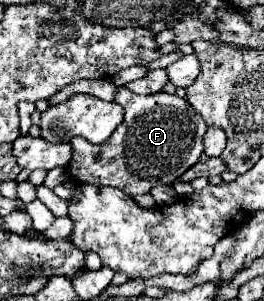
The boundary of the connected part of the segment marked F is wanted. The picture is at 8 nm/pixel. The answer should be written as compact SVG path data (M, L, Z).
M122 86L114 102L122 102L120 106L126 110L126 114L124 122L114 130L114 134L106 142L70 142L72 160L68 164L68 174L76 178L80 184L116 186L128 192L128 196L136 196L150 192L154 186L172 184L200 160L200 154L204 150L206 122L186 100L166 92L140 96Z

